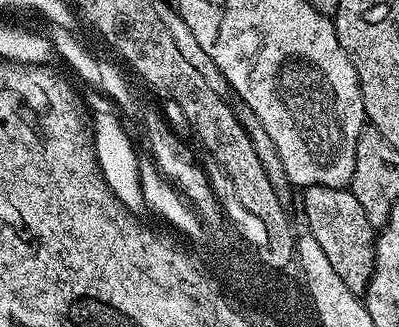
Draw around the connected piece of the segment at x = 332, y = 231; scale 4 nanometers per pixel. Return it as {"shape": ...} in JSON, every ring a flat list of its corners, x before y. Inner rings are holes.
{"shape":[[312,185,301,192,302,211,306,214,305,230,320,244,320,249,328,256,332,269,340,276,340,281,352,289,356,296,365,296,366,286,374,272,374,244,376,229,368,221,360,201,344,187]]}

